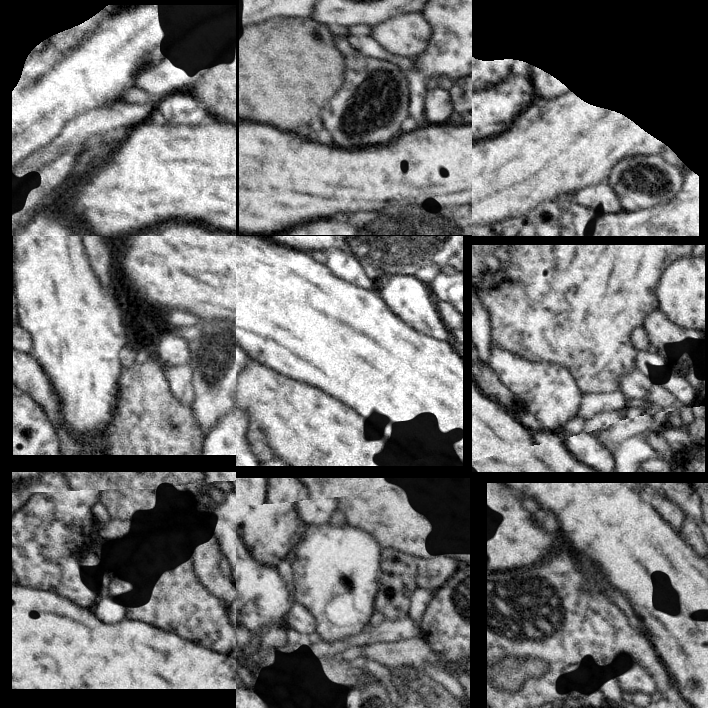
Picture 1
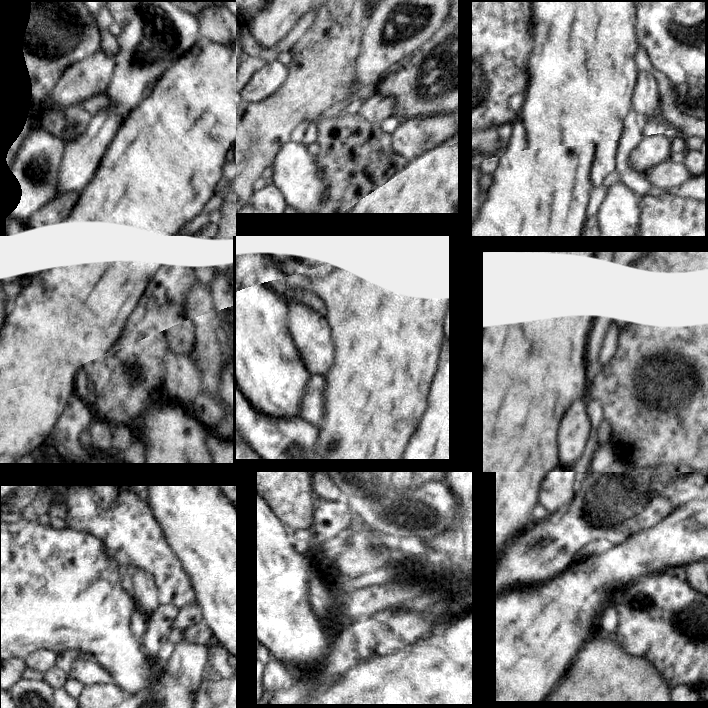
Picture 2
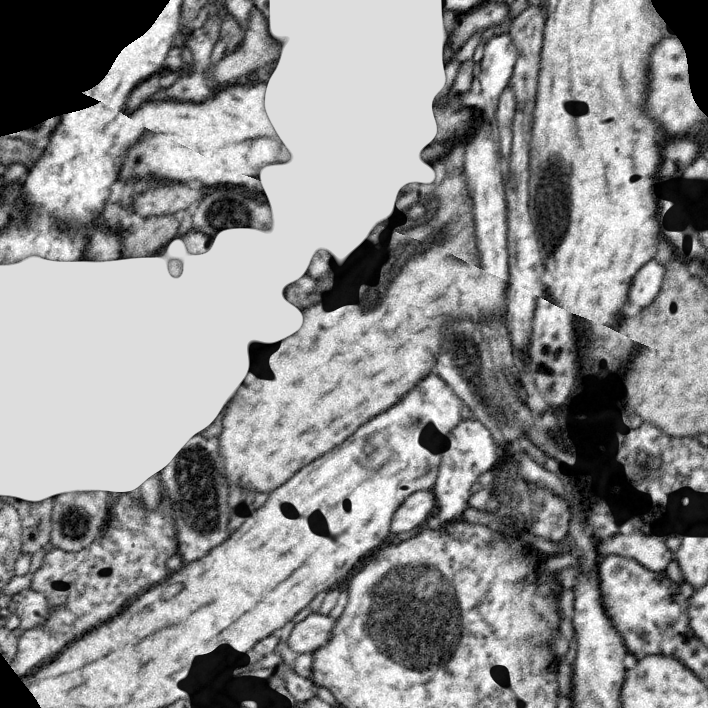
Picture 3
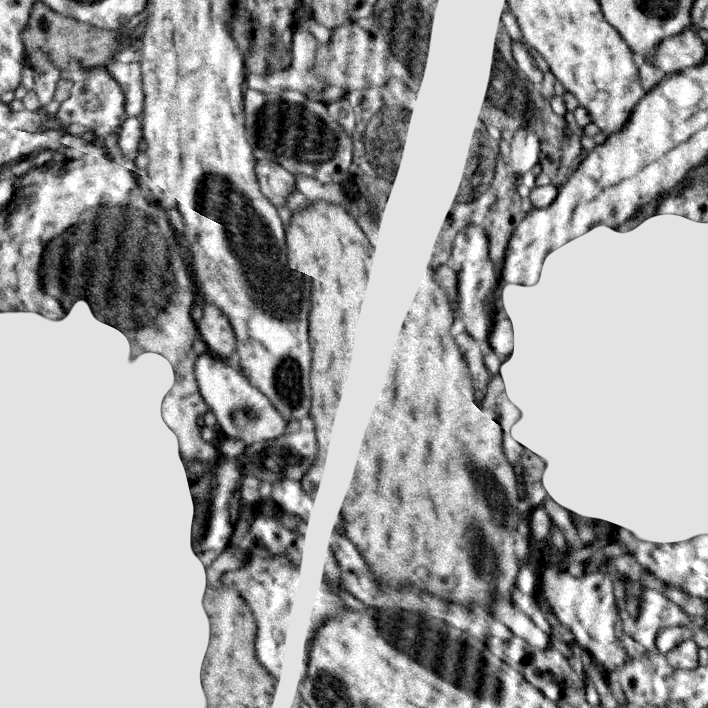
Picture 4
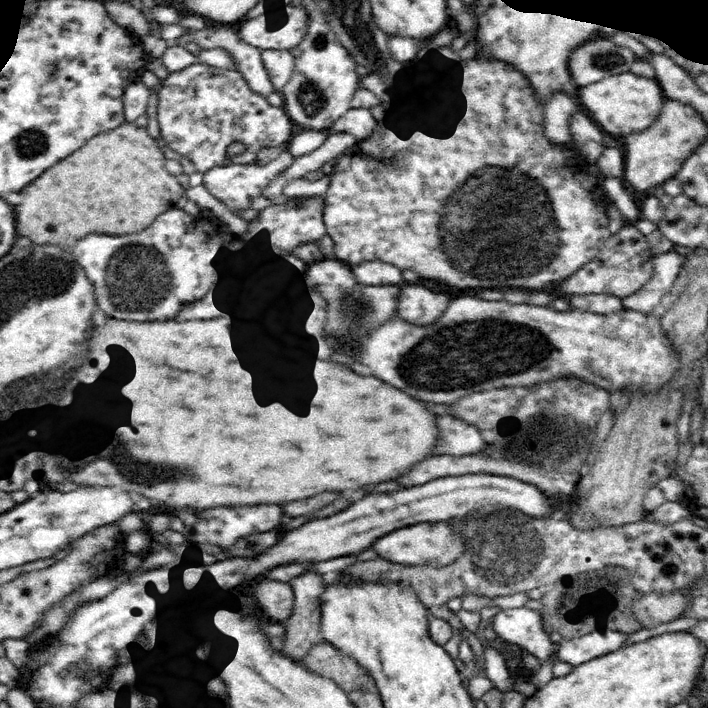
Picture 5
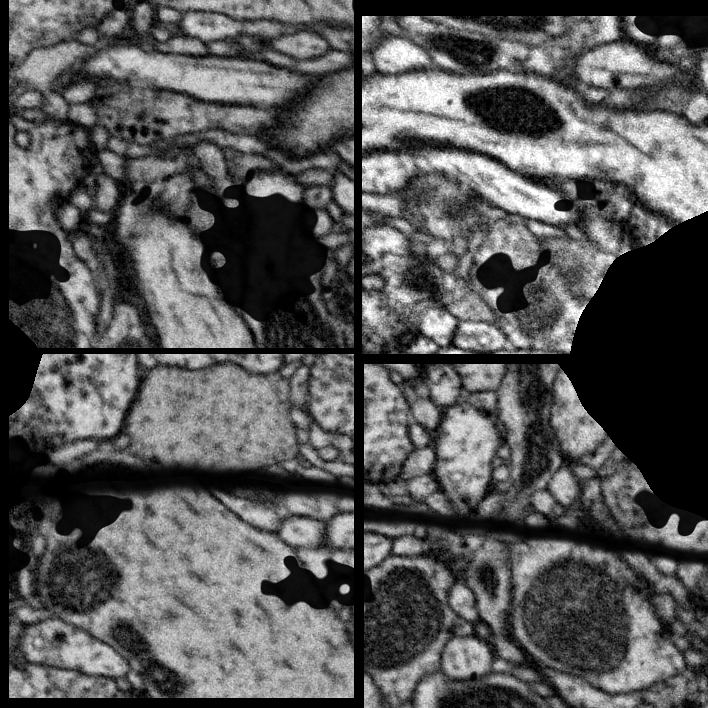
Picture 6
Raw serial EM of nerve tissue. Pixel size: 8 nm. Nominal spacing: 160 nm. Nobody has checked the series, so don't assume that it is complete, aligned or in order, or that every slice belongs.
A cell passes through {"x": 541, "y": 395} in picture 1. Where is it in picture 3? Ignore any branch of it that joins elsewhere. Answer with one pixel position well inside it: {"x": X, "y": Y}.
{"x": 308, "y": 633}

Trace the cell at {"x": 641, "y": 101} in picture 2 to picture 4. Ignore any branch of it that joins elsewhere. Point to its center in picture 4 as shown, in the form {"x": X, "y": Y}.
{"x": 97, "y": 102}

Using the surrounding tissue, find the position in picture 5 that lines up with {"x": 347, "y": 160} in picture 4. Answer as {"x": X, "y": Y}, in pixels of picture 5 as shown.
{"x": 512, "y": 490}

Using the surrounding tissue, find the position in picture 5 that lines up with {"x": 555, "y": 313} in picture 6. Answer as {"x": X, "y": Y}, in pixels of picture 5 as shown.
{"x": 658, "y": 592}

